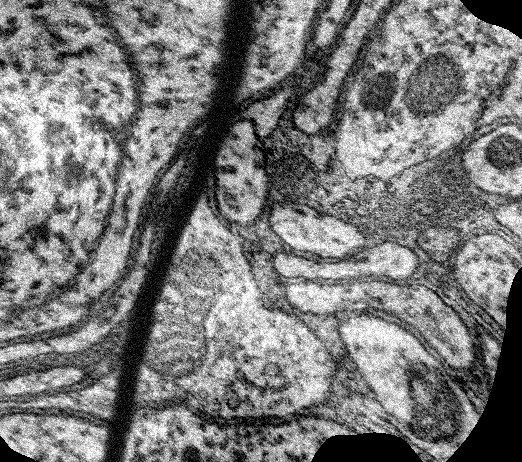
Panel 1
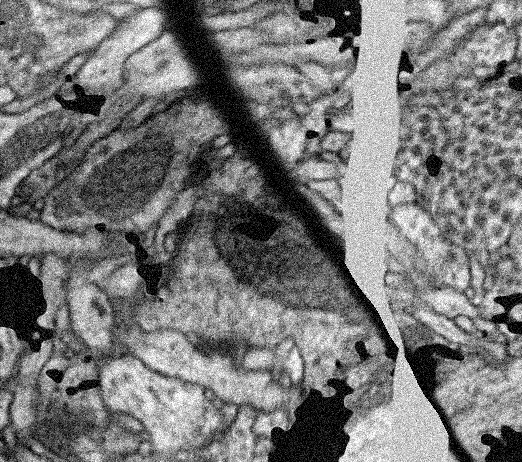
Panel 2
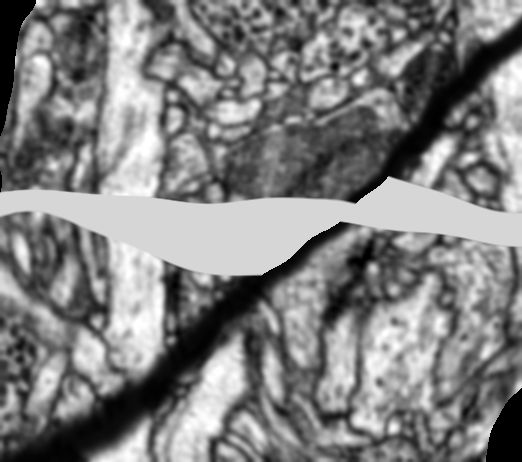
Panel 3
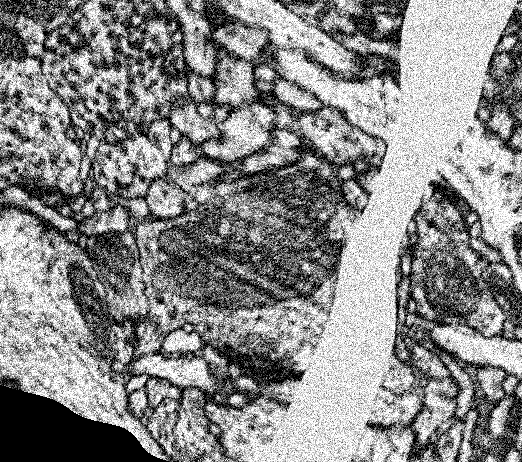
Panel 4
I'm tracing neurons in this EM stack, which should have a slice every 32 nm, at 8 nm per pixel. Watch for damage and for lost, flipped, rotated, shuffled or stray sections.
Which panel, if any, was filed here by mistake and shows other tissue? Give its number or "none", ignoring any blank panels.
1

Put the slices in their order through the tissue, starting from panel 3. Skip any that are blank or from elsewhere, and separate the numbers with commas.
3, 4, 2

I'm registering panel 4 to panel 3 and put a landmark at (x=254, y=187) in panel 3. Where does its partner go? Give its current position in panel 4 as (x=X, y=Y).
(x=320, y=220)

